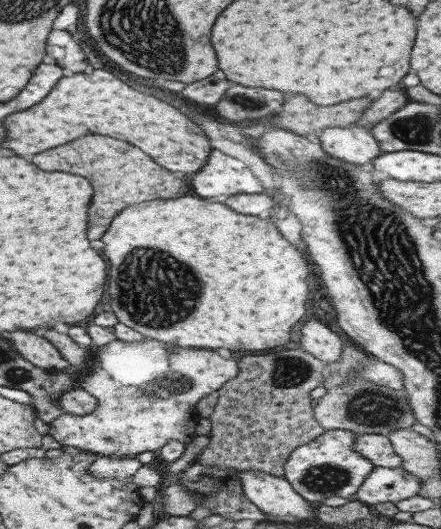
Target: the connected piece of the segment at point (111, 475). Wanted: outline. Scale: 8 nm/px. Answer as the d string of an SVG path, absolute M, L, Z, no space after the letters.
M97 455L97 459L87 467L87 474L95 479L123 480L133 476L141 465L135 456L111 458Z

